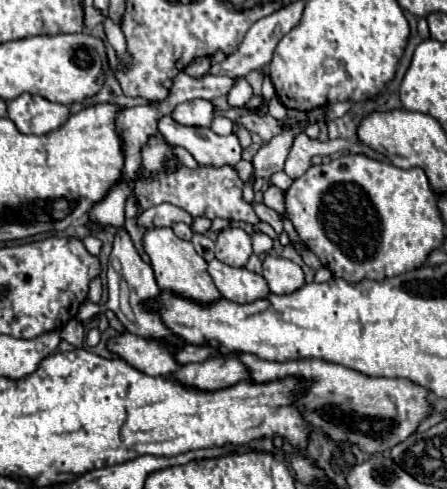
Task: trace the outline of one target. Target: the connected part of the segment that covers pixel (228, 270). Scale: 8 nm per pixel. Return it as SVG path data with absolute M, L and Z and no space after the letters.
M216 258L208 262L208 274L212 276L220 294L238 304L246 304L246 300L258 300L262 292L268 292L268 284L262 276L246 268L226 266Z

